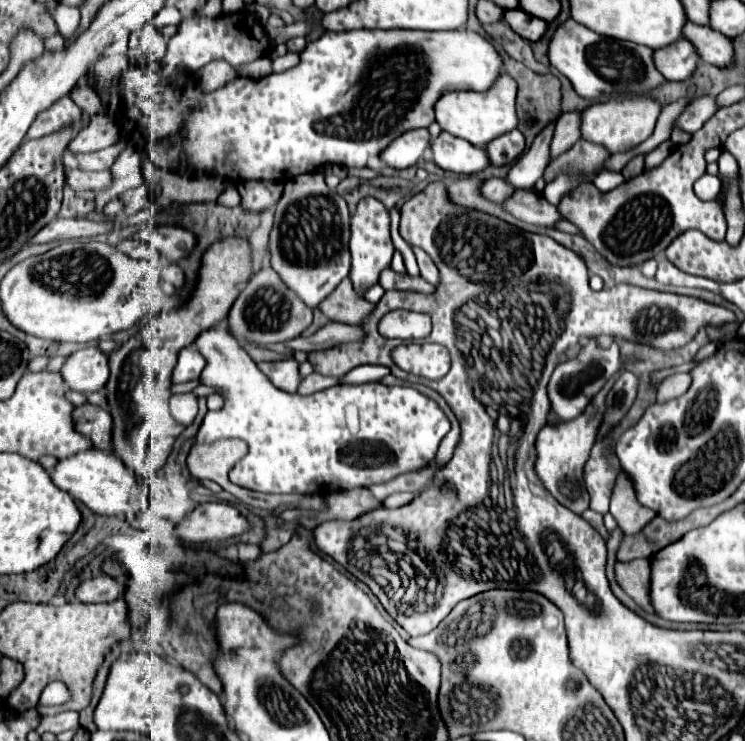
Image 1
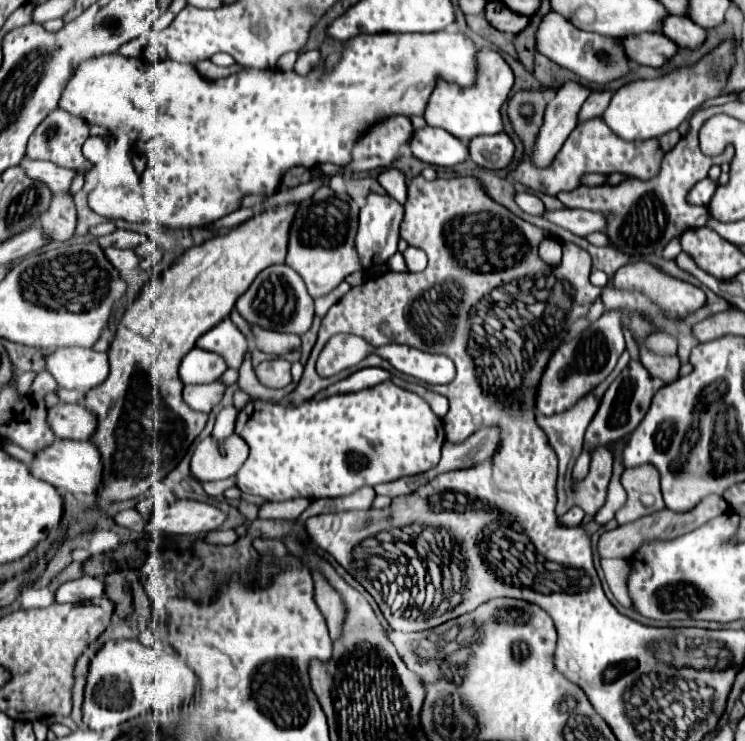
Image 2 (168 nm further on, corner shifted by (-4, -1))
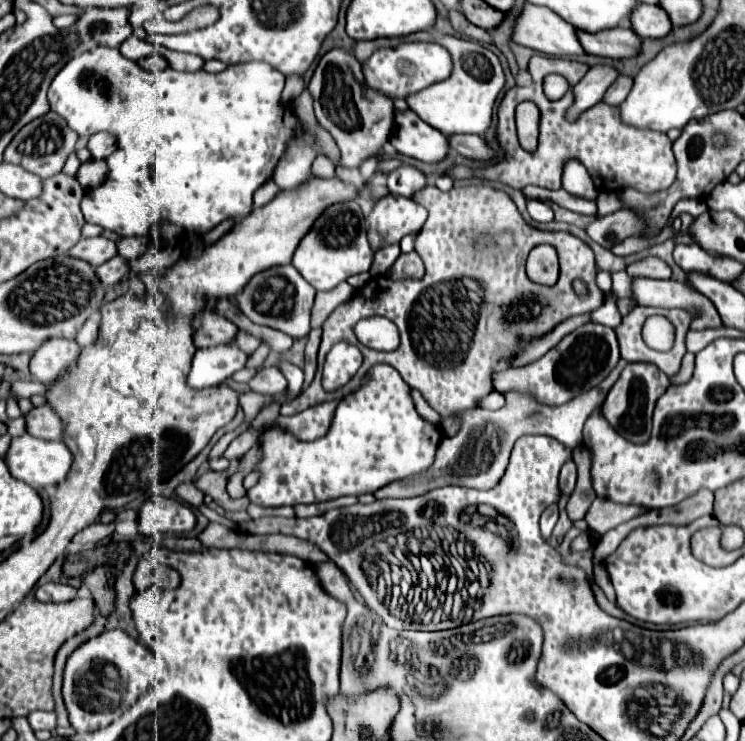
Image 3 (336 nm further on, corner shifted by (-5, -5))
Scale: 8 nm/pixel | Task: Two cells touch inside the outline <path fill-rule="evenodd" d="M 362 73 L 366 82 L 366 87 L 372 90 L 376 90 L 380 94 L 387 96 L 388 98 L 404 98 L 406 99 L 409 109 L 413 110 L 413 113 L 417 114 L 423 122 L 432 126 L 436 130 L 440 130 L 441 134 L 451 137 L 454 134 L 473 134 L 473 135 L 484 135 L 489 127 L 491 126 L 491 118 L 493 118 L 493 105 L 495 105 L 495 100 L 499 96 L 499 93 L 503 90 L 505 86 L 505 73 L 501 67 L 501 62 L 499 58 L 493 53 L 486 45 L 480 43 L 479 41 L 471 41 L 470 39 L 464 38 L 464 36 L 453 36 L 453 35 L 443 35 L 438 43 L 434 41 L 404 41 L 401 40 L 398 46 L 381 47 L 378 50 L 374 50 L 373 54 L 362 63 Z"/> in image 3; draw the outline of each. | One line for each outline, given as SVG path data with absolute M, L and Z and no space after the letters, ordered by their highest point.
M443 35L438 44L449 50L453 72L450 78L407 96L409 109L447 137L454 134L484 135L491 126L495 100L505 86L506 77L499 58L486 45L464 36Z
M404 41L398 46L381 47L362 63L366 87L388 98L404 98L419 93L436 82L450 78L454 69L452 56L445 46L434 41Z

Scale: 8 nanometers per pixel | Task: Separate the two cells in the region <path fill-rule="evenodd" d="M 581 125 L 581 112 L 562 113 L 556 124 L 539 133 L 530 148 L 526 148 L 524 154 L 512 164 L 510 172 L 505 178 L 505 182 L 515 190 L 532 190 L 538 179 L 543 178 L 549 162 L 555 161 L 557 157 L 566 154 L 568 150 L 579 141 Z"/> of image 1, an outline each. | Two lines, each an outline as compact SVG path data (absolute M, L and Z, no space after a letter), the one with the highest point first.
M581 112L562 113L556 120L553 137L549 146L549 162L566 154L579 141Z
M555 124L539 133L530 148L512 164L505 182L515 190L532 190L549 165L549 146Z

